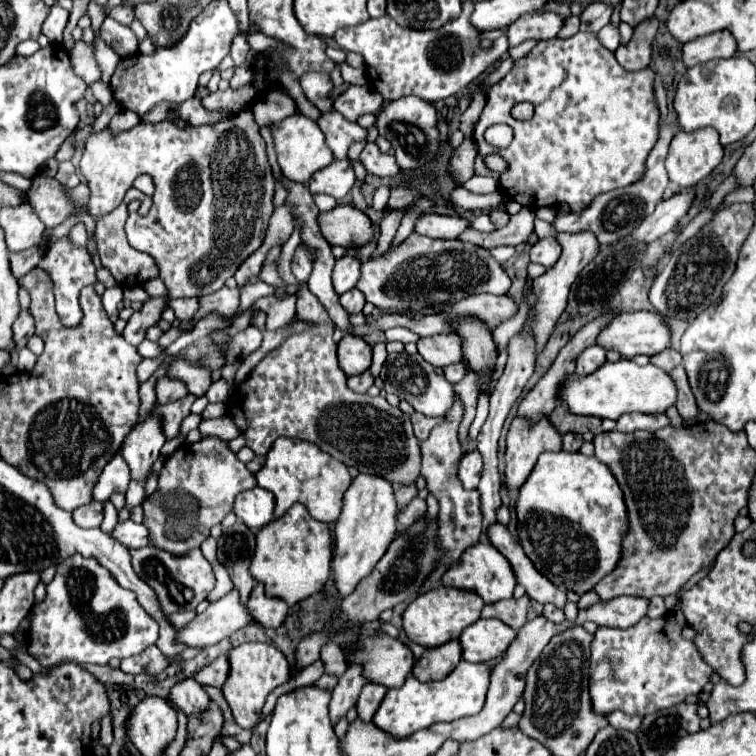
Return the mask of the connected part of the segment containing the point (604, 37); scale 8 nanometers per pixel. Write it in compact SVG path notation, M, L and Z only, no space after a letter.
M606 24L606 26L598 32L598 36L600 36L600 42L602 42L608 50L612 50L612 52L620 46L620 32L618 32L618 28L616 28L614 24Z

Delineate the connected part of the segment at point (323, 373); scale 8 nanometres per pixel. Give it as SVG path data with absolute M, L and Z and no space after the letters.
M302 282L296 290L296 316L306 322L314 322L316 326L308 332L290 336L286 342L270 350L250 372L250 376L236 386L234 394L226 402L226 412L240 434L246 438L246 446L264 456L268 454L276 438L300 438L320 446L324 452L344 462L346 466L356 466L360 472L384 476L394 484L412 484L420 474L420 444L412 434L410 416L404 414L400 408L390 406L384 396L372 398L368 394L356 394L346 386L346 374L340 370L336 360L332 320L326 314L326 308L318 302L318 298L314 298L314 294L310 294L308 286Z

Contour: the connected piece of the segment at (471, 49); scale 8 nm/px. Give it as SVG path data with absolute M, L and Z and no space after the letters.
M464 2L460 18L452 20L450 24L446 24L438 30L408 30L408 28L398 26L390 16L382 16L382 18L370 18L364 24L354 26L354 28L342 28L334 34L334 40L338 42L338 46L342 50L356 52L364 58L370 84L388 102L396 100L400 96L410 96L410 94L414 94L426 102L436 102L436 100L444 100L452 94L458 94L460 90L464 90L470 82L474 82L480 76L480 72L484 72L488 66L500 58L501 54L508 50L508 38L496 40L488 49L480 48L480 40L478 40L480 32L470 24L472 8L474 8L472 2Z

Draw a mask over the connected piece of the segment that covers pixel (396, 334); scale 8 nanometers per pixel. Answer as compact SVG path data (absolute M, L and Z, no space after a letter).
M402 327L388 329L385 331L385 336L387 342L399 341L404 345L408 343L417 343L417 341L420 339L420 336Z

